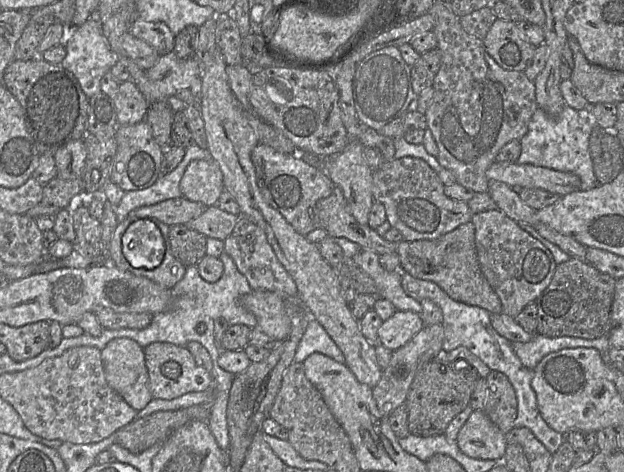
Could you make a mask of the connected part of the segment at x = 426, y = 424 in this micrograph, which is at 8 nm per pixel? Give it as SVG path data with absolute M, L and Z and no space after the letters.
M432 360L416 373L406 398L410 434L427 437L444 434L449 423L468 405L480 376L465 361L442 363Z

